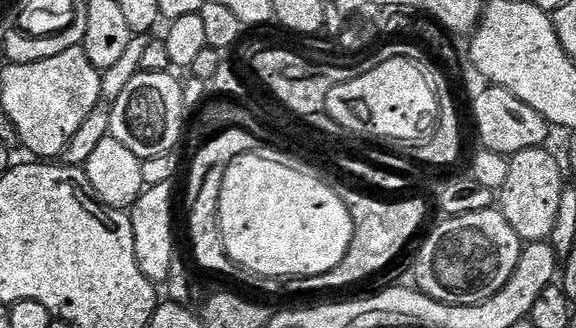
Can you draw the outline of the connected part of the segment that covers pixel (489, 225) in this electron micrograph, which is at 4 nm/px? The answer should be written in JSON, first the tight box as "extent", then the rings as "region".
{"extent":[415,209,522,304],"region":[[[499,209],[470,212],[457,218],[445,217],[441,226],[436,226],[428,234],[428,239],[420,246],[420,255],[416,258],[415,285],[423,294],[429,294],[434,300],[446,304],[478,304],[490,300],[510,280],[520,262],[522,243],[514,228],[500,214]]]}

